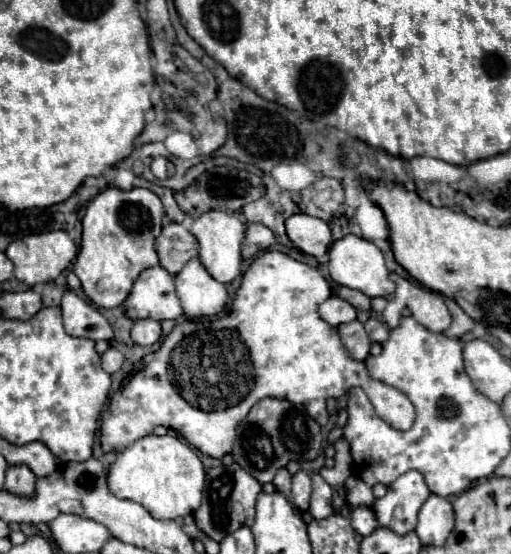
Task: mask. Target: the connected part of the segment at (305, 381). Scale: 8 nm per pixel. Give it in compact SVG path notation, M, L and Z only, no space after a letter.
M266 251L256 257L224 317L176 325L160 349L144 355L142 367L114 393L106 413L102 413L100 441L104 453L118 453L150 435L154 427L164 425L204 455L222 459L232 453L238 423L260 399L278 397L302 403L320 425L326 425L330 419L326 399L340 399L352 387L366 391L376 413L388 425L400 431L410 429L416 413L408 397L370 379L366 363L350 359L338 331L320 319L318 307L330 295L330 285L318 269L280 251Z

